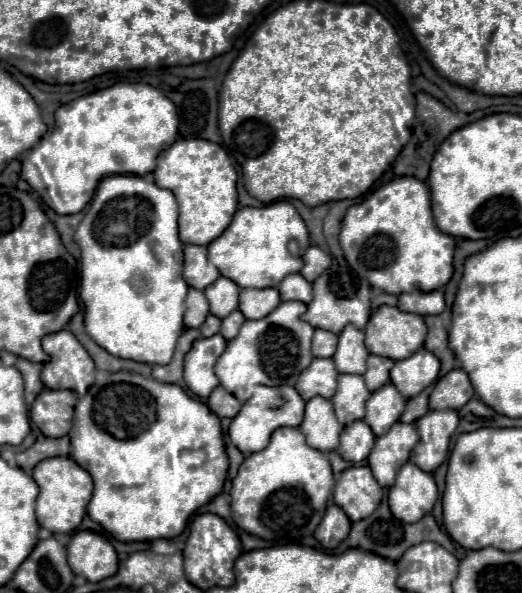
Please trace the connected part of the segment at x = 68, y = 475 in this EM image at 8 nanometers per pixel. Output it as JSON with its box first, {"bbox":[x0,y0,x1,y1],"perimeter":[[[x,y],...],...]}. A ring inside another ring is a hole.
{"bbox":[31,458,92,534],"perimeter":[[[46,458],[36,464],[31,474],[32,480],[36,480],[40,494],[36,500],[36,516],[38,524],[50,532],[70,534],[76,530],[86,514],[86,506],[92,498],[92,478],[90,474],[80,468],[72,458]]]}

